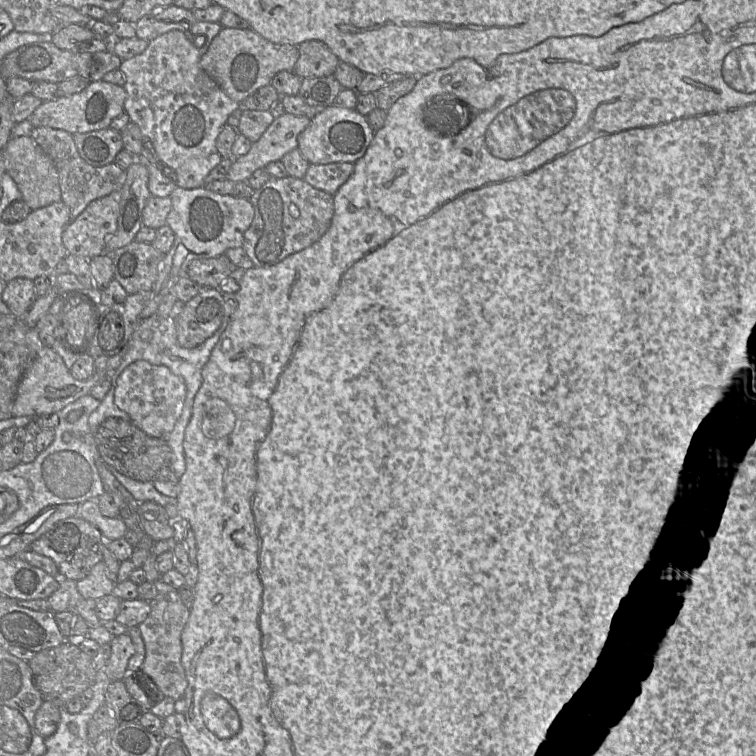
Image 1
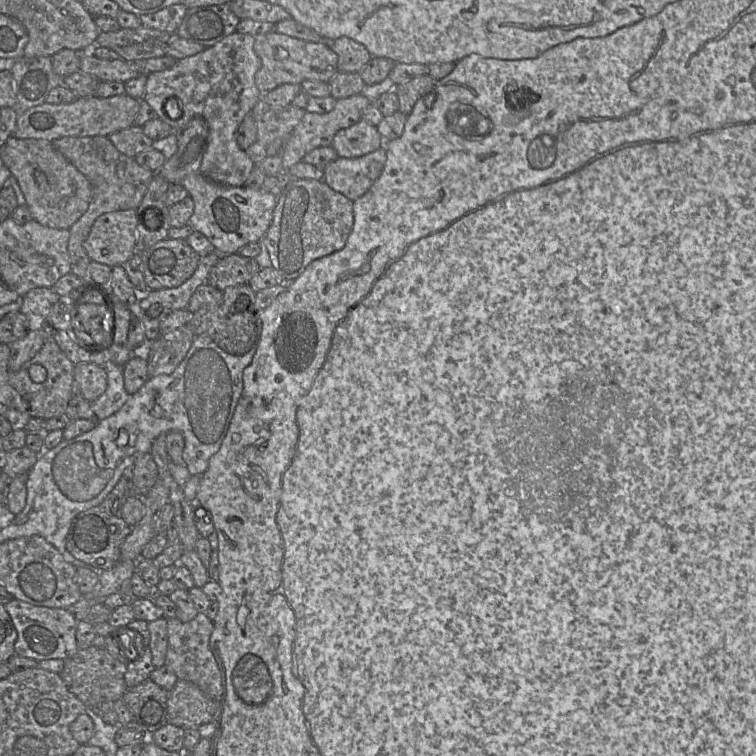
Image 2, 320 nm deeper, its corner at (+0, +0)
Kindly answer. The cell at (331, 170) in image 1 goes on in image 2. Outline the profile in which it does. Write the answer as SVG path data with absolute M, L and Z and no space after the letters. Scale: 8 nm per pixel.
M385 146L358 158L341 158L324 169L324 182L351 201L364 195L383 171Z

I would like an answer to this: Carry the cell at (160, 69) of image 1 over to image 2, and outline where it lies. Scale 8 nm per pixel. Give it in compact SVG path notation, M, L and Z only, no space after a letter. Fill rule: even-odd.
M235 31L215 45L206 47L193 56L178 60L172 68L150 73L146 77L143 100L155 110L157 117L174 129L174 132L176 132L176 129L184 127L194 117L203 117L207 121L209 143L199 172L205 177L226 186L245 185L249 174L256 166L247 155L246 150L237 142L237 129L240 123L247 114L252 114L254 106L263 95L255 82L255 74L261 67L261 60L255 53L254 42L254 36ZM172 98L182 100L181 109L172 108L171 102L168 105L168 101Z

